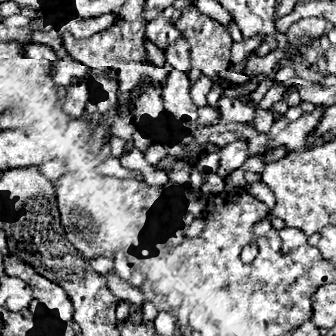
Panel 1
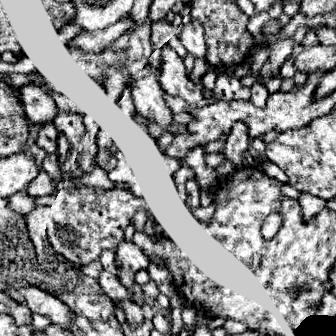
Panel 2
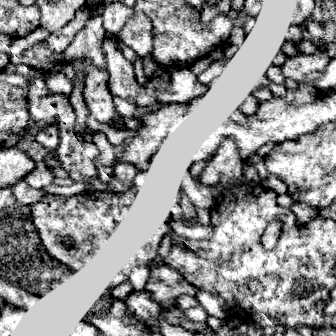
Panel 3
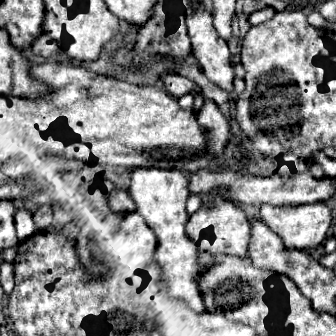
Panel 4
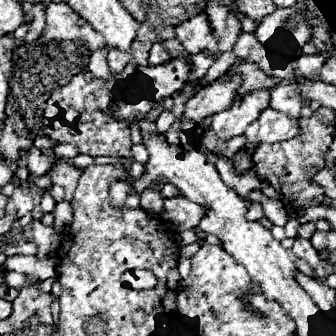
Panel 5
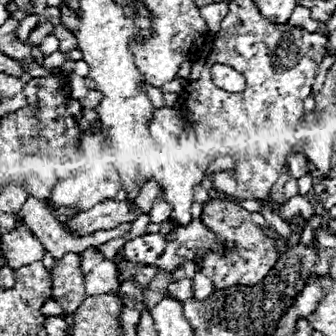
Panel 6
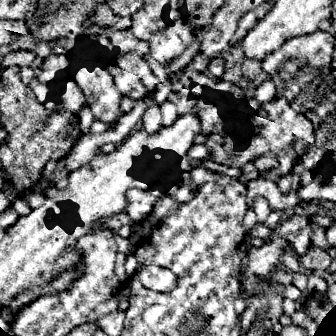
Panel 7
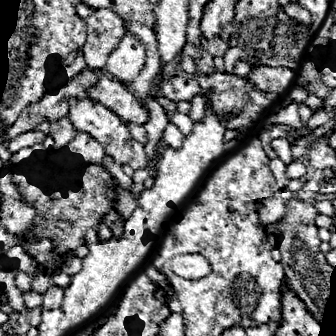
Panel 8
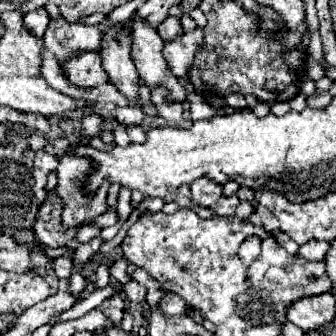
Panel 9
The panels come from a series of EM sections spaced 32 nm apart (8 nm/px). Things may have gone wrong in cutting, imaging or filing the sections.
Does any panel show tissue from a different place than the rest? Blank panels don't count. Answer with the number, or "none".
4

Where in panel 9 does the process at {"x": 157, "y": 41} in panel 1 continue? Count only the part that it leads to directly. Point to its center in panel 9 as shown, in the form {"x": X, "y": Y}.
{"x": 169, "y": 30}

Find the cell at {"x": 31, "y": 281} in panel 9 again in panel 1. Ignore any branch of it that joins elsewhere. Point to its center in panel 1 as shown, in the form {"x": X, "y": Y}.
{"x": 13, "y": 294}

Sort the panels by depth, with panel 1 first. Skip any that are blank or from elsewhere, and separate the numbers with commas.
1, 2, 3, 5, 6, 7, 8, 9

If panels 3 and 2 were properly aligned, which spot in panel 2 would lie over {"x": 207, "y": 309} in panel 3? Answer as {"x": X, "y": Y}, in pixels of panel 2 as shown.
{"x": 157, "y": 286}

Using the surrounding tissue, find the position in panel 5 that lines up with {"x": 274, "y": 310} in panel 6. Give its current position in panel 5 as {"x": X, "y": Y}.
{"x": 23, "y": 73}

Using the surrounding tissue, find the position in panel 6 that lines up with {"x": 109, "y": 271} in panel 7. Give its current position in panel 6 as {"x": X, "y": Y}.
{"x": 182, "y": 54}

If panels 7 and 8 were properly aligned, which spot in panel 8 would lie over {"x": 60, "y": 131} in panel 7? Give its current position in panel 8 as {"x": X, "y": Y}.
{"x": 94, "y": 188}

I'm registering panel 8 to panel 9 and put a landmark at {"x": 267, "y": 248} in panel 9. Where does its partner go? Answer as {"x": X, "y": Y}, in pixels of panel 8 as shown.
{"x": 184, "y": 283}

